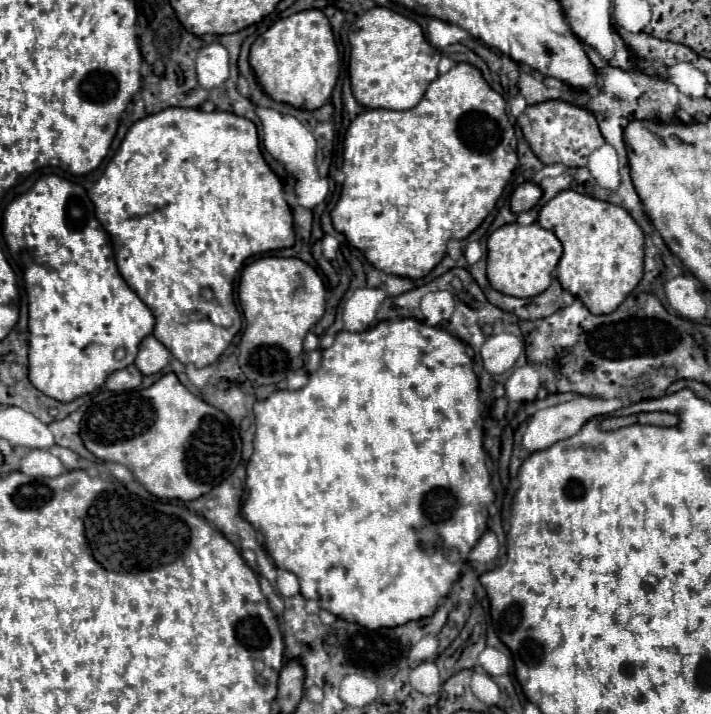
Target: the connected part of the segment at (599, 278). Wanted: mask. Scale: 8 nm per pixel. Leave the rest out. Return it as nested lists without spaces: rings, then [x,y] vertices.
[[[566,190],[542,206],[538,224],[554,232],[564,246],[562,258],[556,266],[558,282],[564,290],[584,302],[590,312],[614,312],[642,280],[644,234],[624,208]]]

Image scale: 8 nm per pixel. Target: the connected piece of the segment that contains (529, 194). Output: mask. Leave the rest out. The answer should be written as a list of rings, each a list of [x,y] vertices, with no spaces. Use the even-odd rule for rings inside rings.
[[[524,182],[514,190],[514,194],[510,198],[510,208],[512,208],[514,214],[528,212],[540,200],[540,196],[542,196],[542,190],[540,190],[538,184]]]

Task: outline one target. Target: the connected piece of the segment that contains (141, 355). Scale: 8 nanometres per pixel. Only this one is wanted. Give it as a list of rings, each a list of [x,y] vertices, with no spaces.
[[[146,336],[140,342],[138,356],[136,356],[136,368],[146,376],[146,374],[156,374],[160,372],[170,360],[170,352],[166,350],[164,344],[160,344],[154,336]]]

